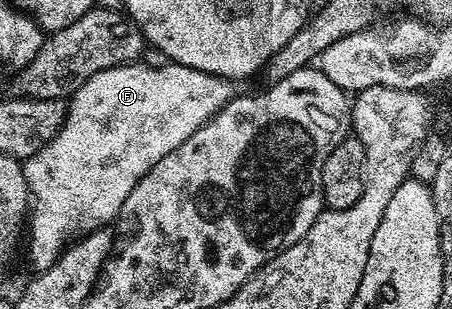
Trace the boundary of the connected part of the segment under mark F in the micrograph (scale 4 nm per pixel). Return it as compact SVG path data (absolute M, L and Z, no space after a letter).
M172 62L162 63L162 68L152 68L145 63L120 64L91 77L79 91L68 97L65 121L55 138L23 161L26 186L31 197L27 238L29 234L29 260L34 269L50 268L74 238L112 225L112 220L122 215L125 199L133 187L151 168L180 144L187 142L195 130L212 120L239 92L234 81L224 80L221 76L208 76L205 72Z

